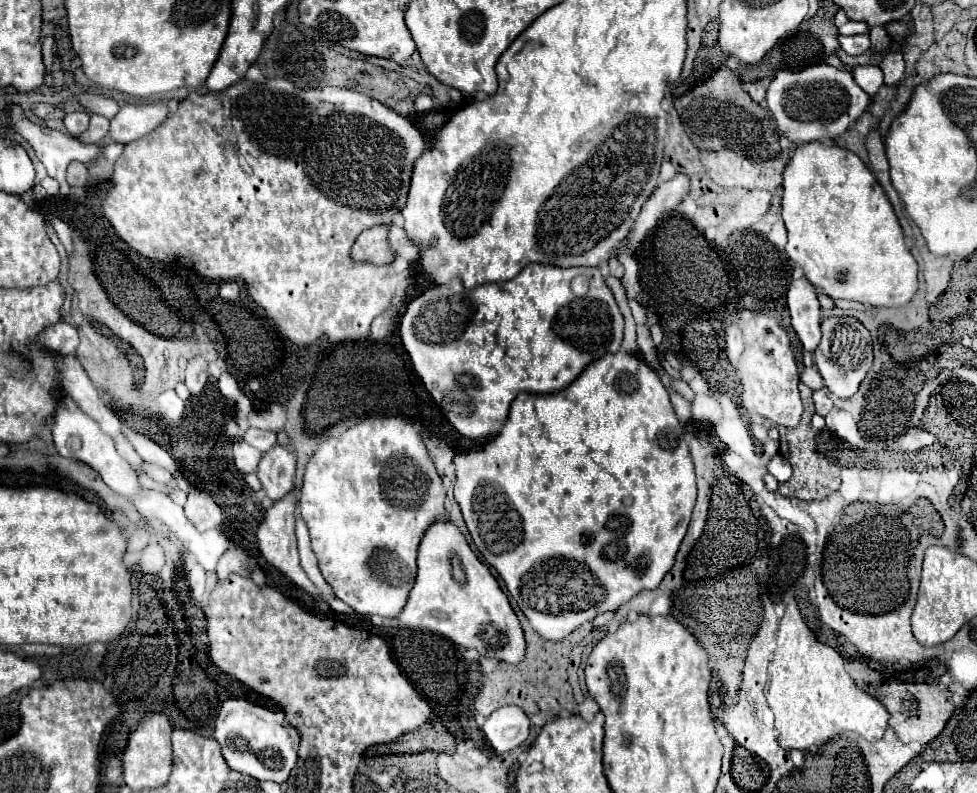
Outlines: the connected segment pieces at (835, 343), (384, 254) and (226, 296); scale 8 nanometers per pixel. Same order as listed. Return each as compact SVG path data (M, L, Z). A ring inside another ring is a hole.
M829 316L821 322L823 338L815 348L815 366L823 376L825 386L839 398L849 398L859 390L861 380L873 364L873 346L869 330L851 316Z
M373 226L363 230L351 248L353 262L371 262L375 266L389 264L393 252L387 244L387 226Z
M225 282L223 286L221 286L221 296L223 296L223 300L227 300L227 302L233 302L233 300L237 300L239 298L239 284L237 282Z

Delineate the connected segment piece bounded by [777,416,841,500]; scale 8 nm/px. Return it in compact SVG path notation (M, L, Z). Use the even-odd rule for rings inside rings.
M801 416L801 422L795 426L795 428L785 428L785 426L778 426L780 434L780 448L779 453L781 456L787 456L787 460L793 464L793 478L785 484L779 486L779 490L783 490L783 496L787 498L799 498L799 500L815 500L815 498L825 498L829 496L831 492L835 492L839 488L839 482L841 482L841 476L839 476L839 468L833 466L833 464L827 464L827 460L823 458L823 464L817 464L821 462L819 458L819 452L817 452L817 442L815 442L815 434L817 430L807 430L803 428L803 416Z

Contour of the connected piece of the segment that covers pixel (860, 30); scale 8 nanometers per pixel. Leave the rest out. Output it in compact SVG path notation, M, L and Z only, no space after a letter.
M849 20L847 24L843 24L841 28L842 35L857 35L857 34L865 34L865 32L869 32L869 26L865 24L865 22L855 22L855 20Z

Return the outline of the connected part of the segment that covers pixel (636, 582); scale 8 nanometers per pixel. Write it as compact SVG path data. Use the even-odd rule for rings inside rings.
M621 352L607 354L605 358L599 358L597 362L589 364L581 372L577 382L573 382L561 392L563 394L543 394L543 396L519 394L511 404L509 418L503 430L491 444L487 444L479 452L467 452L455 456L455 468L457 468L455 500L463 512L469 534L481 556L487 560L487 564L491 564L497 570L497 574L503 578L507 590L511 592L513 600L531 622L533 630L547 640L561 640L569 632L579 628L583 622L593 620L597 614L607 610L617 610L637 592L645 588L649 590L657 588L663 576L673 566L675 554L687 532L691 510L697 498L695 468L689 448L683 440L683 426L671 408L665 386L647 364L643 364L631 354L621 354Z

